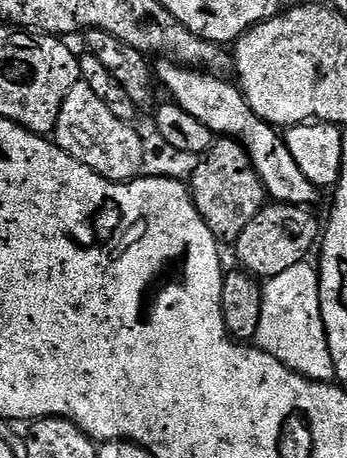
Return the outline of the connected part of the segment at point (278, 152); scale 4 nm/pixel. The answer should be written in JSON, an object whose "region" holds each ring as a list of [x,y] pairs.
{"region":[[[165,57],[160,58],[153,68],[156,80],[169,91],[172,102],[179,104],[197,121],[202,121],[215,135],[240,139],[242,147],[251,157],[253,168],[264,183],[266,194],[274,202],[308,207],[315,205],[313,203],[321,195],[320,188],[303,176],[295,157],[287,149],[284,136],[250,109],[236,84],[231,81],[230,84],[222,76],[187,67]]]}

